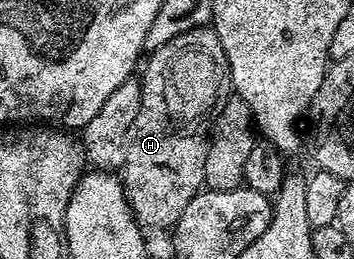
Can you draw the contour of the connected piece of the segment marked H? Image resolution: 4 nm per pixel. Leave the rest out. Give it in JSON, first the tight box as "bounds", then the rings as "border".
{"bounds":[120,27,232,230],"border":[[[210,27],[184,31],[176,39],[153,50],[149,56],[145,58],[146,70],[143,71],[142,77],[140,76],[140,111],[132,127],[128,127],[120,180],[122,188],[126,190],[130,209],[139,225],[147,230],[169,230],[178,224],[180,215],[184,215],[184,207],[192,203],[197,193],[203,192],[206,183],[204,159],[210,130],[214,128],[214,121],[224,103],[228,103],[232,96],[230,68],[228,55],[224,55],[224,47],[220,47],[220,39]]]}

